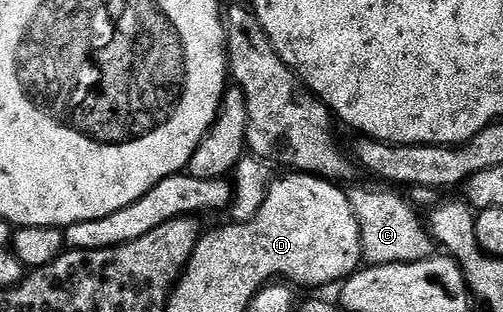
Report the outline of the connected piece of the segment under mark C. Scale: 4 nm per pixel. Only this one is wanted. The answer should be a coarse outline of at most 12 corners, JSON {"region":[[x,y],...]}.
{"region":[[350,188],[368,266],[431,257],[403,196]]}

